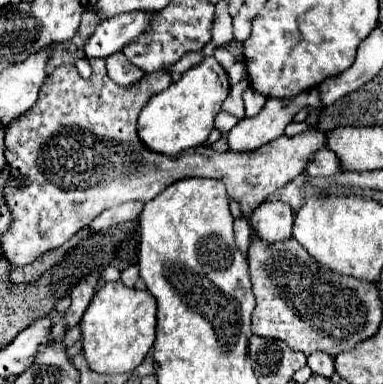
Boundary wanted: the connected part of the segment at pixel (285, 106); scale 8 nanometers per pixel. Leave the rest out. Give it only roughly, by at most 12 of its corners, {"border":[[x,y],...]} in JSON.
{"border":[[319,90],[293,100],[267,100],[255,118],[229,132],[229,152],[253,152],[283,136],[305,106],[321,106]]}

